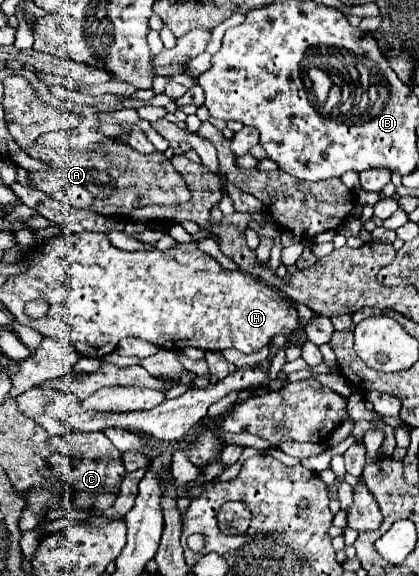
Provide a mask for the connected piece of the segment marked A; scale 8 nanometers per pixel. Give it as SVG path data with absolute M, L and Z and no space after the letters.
M107 138L99 144L95 152L75 152L75 150L49 150L35 146L29 150L35 158L45 158L51 168L45 172L29 174L31 184L45 192L49 198L61 202L67 208L85 208L85 210L109 210L107 216L119 216L117 210L135 210L147 204L181 204L191 198L191 192L163 156L163 152L141 154L129 144Z

